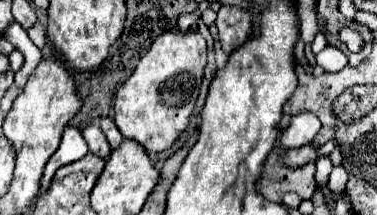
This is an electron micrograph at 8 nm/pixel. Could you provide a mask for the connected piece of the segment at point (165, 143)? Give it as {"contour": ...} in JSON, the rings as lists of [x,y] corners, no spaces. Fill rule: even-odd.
{"contour":[[[165,31],[159,35],[115,95],[115,125],[123,137],[143,143],[147,153],[169,149],[189,125],[205,63],[207,45],[201,33]]]}

